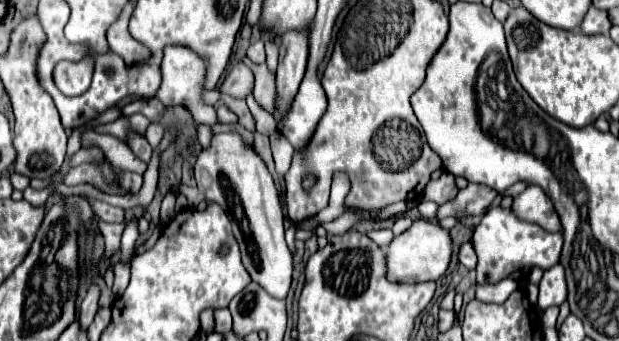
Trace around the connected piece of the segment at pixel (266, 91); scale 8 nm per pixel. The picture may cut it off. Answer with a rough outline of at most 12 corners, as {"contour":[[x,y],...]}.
{"contour":[[242,62],[254,77],[254,99],[276,113],[276,81],[266,63]]}

